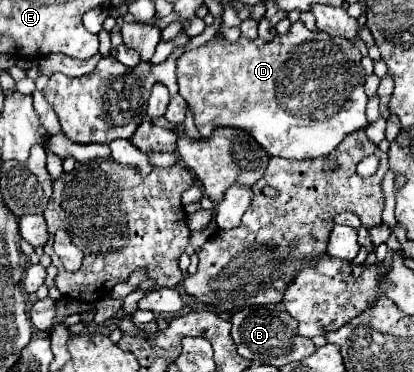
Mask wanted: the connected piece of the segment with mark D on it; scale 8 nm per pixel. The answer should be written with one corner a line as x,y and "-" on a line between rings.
296,22
286,34
276,34
270,42
264,42
262,38
250,40
244,36
236,42
228,42
224,36
216,36
210,42
180,54
176,60
176,76
180,96
188,102
202,138
208,138
222,126
240,128
248,132
270,156
304,160
328,156
346,134
368,126
366,75
361,58
358,48
346,38
310,32
302,22

